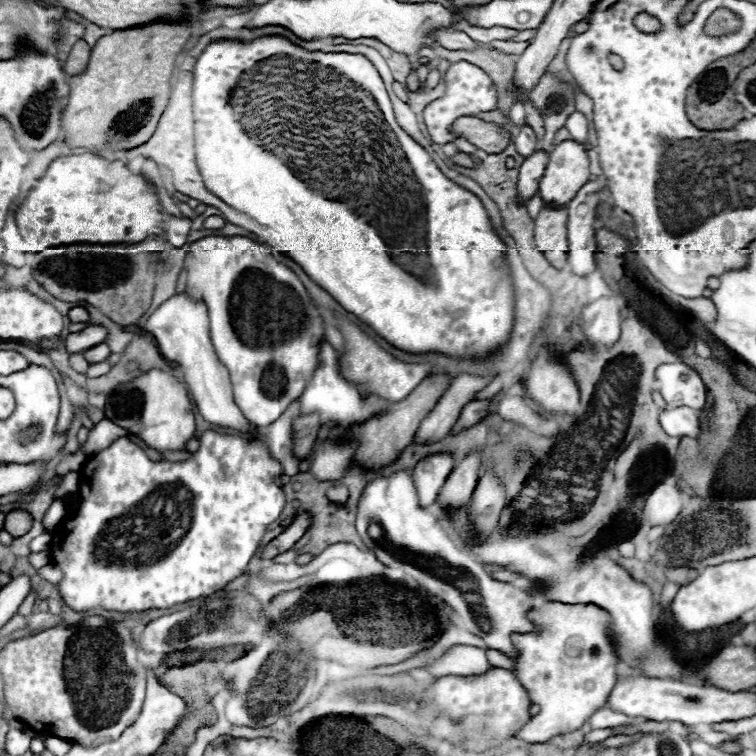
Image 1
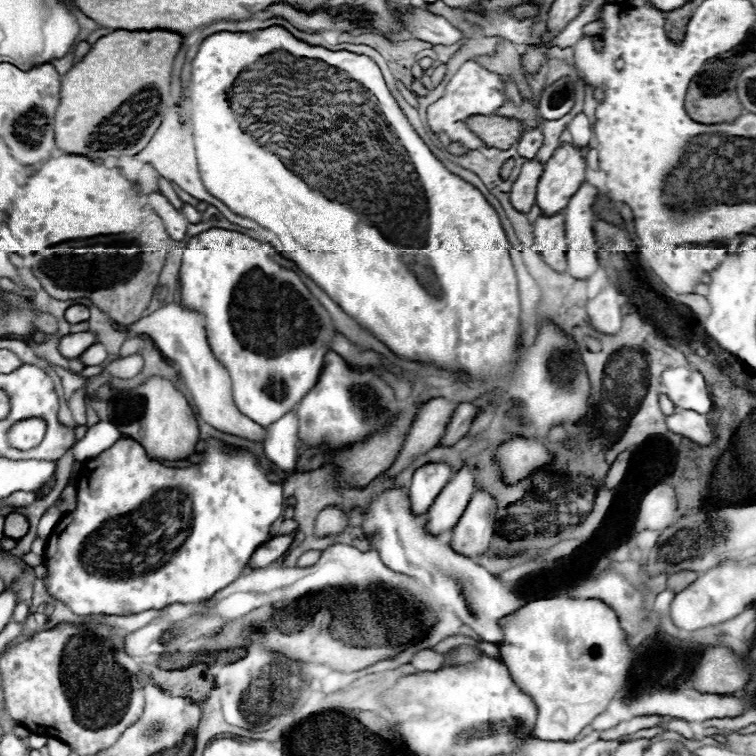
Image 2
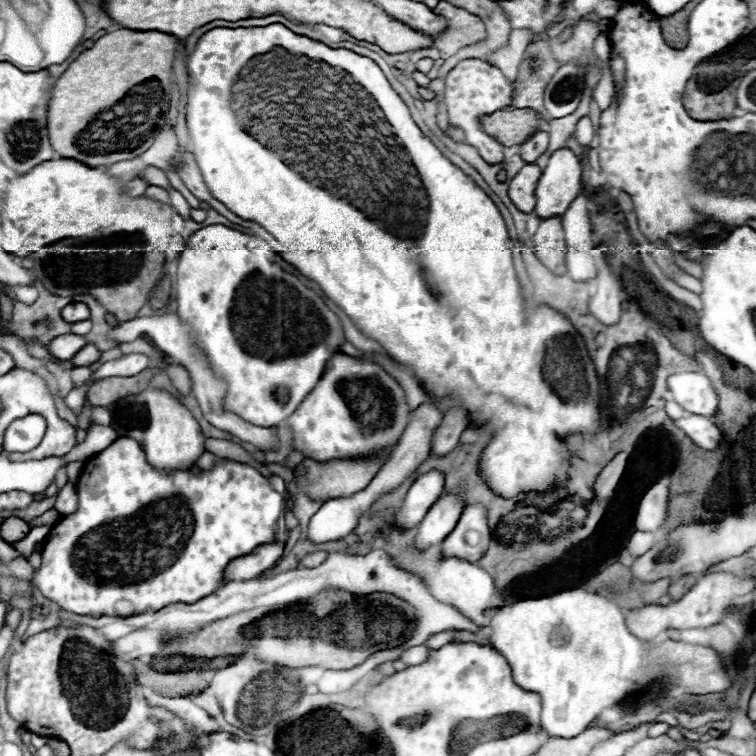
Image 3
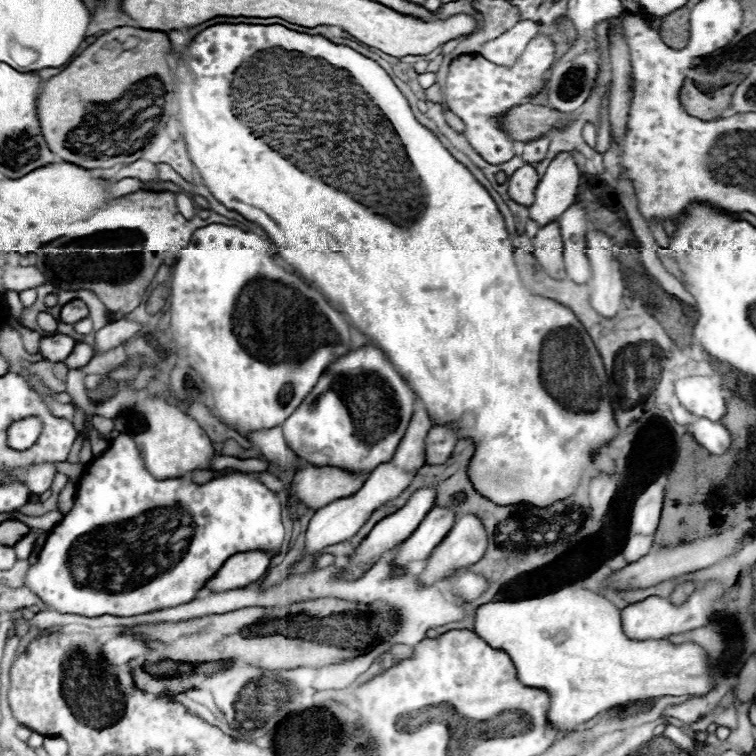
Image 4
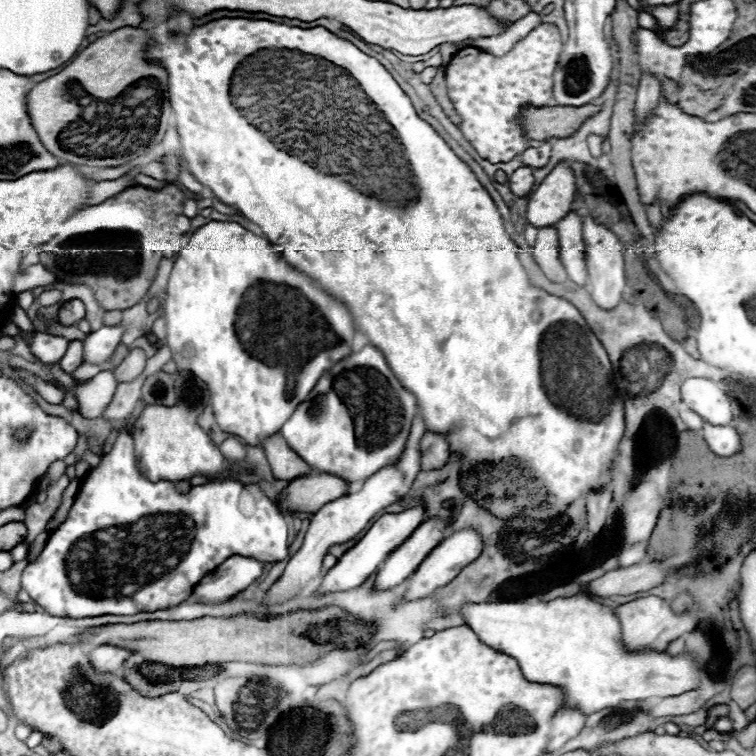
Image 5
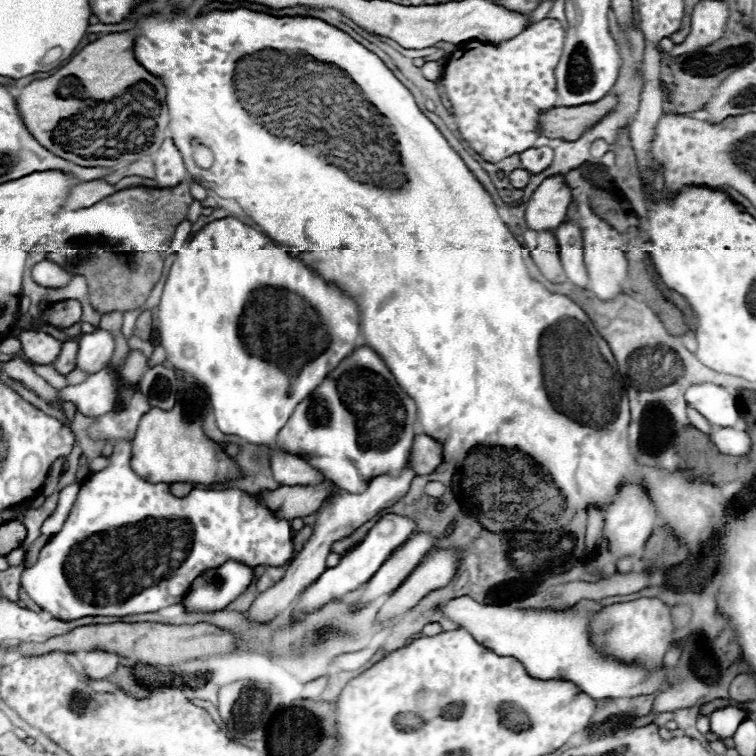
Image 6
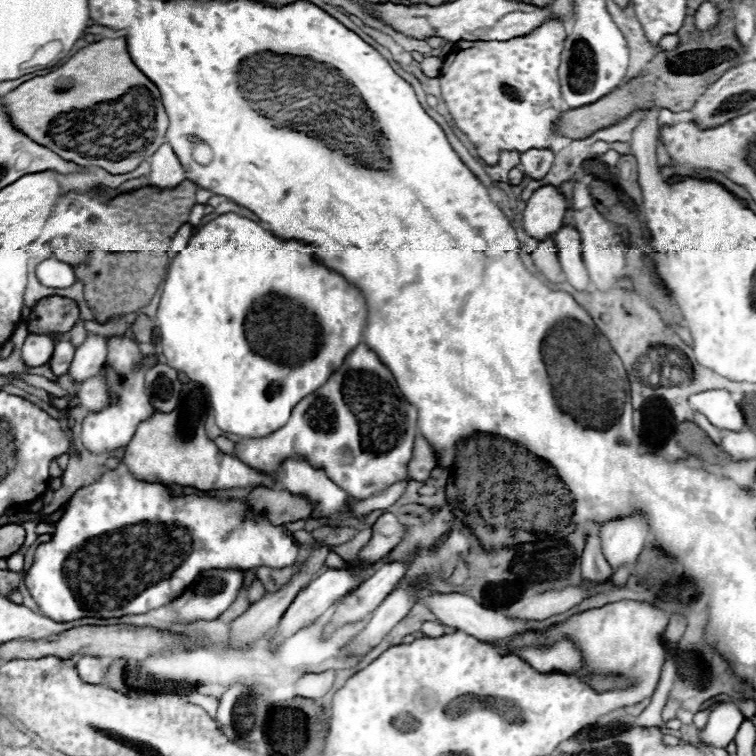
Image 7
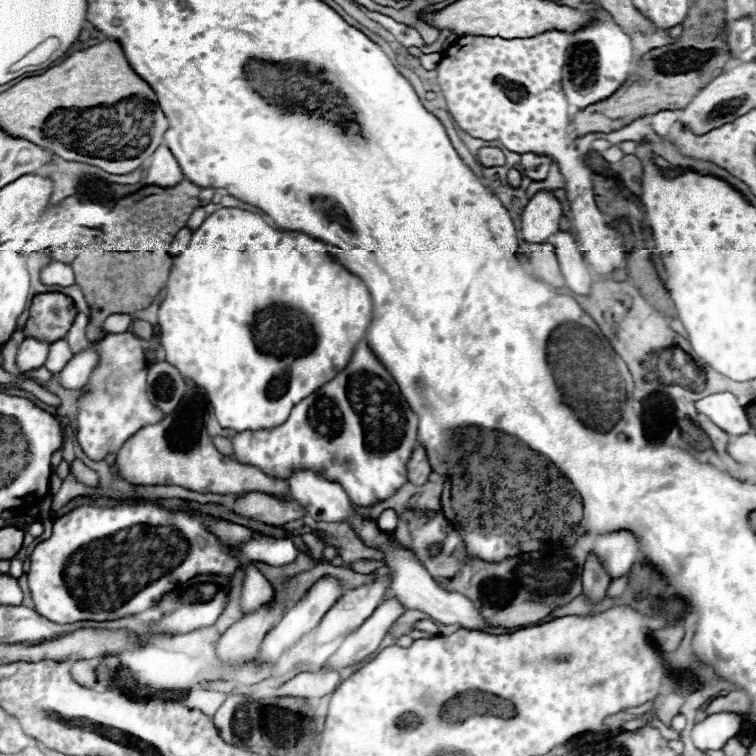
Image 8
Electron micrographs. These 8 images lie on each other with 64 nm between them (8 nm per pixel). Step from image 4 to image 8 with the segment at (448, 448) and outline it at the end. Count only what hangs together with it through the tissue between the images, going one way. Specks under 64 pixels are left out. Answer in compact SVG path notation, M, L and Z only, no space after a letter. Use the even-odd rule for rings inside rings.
M418 446L414 450L414 454L410 456L410 462L408 462L408 482L416 484L416 486L422 486L428 482L428 476L430 476L430 464L428 464L428 458L426 458L426 452L422 446Z

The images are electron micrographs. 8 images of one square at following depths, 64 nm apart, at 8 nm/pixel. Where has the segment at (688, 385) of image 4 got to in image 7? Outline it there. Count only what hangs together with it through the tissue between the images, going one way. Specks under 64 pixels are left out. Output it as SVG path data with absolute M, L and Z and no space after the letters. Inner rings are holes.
M708 390L690 396L690 406L704 414L716 428L740 432L746 424L740 406L734 402L728 390Z

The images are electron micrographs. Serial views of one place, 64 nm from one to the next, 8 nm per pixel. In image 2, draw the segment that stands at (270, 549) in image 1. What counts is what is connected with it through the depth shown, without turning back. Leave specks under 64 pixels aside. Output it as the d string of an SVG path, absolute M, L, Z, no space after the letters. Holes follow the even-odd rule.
M286 534L286 536L276 536L272 540L264 542L262 546L258 546L254 550L254 554L250 556L246 568L256 570L256 568L264 568L264 566L276 562L278 558L282 558L286 554L286 550L290 548L292 540L294 540L294 534Z

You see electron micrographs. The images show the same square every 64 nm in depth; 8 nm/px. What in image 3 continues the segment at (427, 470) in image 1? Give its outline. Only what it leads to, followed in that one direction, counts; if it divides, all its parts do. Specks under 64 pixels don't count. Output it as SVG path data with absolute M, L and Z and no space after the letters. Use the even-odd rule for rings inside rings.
M428 472L428 474L420 476L408 490L404 506L394 516L396 526L400 526L406 532L416 528L422 522L422 518L426 516L426 512L430 510L430 506L440 498L442 490L444 490L442 474Z

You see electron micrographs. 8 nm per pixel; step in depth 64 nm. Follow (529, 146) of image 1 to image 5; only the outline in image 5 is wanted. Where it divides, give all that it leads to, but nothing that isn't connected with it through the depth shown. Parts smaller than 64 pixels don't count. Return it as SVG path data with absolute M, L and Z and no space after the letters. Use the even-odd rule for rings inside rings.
M544 142L542 146L538 146L538 148L526 148L522 154L520 154L520 158L522 158L522 164L524 166L530 166L530 168L542 168L542 166L546 166L548 164L548 160L550 160L550 144L548 142Z

